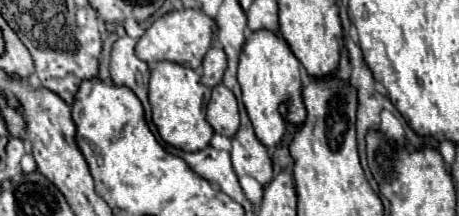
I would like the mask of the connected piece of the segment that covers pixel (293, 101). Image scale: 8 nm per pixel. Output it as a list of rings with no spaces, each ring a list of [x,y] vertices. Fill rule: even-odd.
[[[272,31],[252,33],[240,53],[238,81],[242,87],[242,101],[246,105],[248,117],[254,125],[254,133],[260,143],[268,149],[282,145],[286,131],[300,127],[306,121],[306,107],[302,101],[302,65],[286,45],[286,41]],[[280,105],[286,105],[286,115],[282,117]]]

